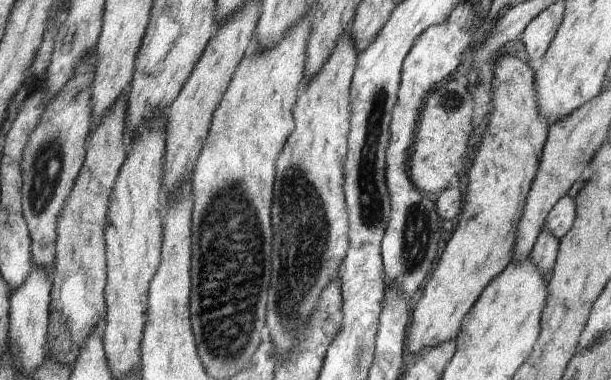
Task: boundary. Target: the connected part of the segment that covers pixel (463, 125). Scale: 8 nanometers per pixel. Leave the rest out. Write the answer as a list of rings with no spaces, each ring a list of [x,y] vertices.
[[[447,79],[446,81],[436,85],[426,97],[423,99],[423,104],[419,109],[419,114],[417,117],[416,127],[413,133],[413,140],[411,146],[409,147],[409,157],[407,161],[407,171],[408,177],[411,179],[412,183],[427,197],[433,198],[435,193],[438,191],[442,191],[444,188],[448,187],[449,183],[454,181],[456,177],[462,174],[463,167],[467,160],[467,153],[469,152],[466,145],[468,145],[468,137],[470,137],[470,132],[472,131],[472,117],[473,117],[473,99],[468,95],[466,88],[464,86],[459,85],[454,80]]]

